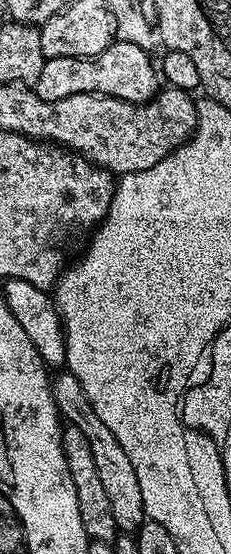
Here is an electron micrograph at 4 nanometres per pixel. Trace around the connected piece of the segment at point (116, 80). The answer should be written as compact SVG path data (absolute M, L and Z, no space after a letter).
M116 39L111 47L98 56L51 58L45 61L43 70L39 70L35 85L37 97L55 102L59 98L71 98L71 94L95 92L98 96L114 96L132 104L145 104L159 91L159 68L149 55L146 49L135 46L133 42Z

